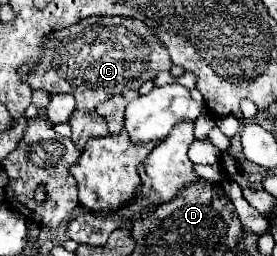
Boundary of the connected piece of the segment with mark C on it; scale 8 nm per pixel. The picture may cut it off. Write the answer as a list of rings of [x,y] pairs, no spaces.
[[[90,16],[90,18],[74,24],[72,30],[60,30],[58,34],[50,34],[44,42],[44,48],[46,48],[46,54],[42,56],[42,62],[38,62],[38,66],[34,66],[34,70],[22,68],[26,82],[30,82],[30,86],[34,90],[46,90],[50,94],[54,94],[54,92],[74,94],[74,98],[78,102],[76,108],[82,112],[92,112],[100,102],[108,100],[108,96],[122,94],[124,90],[138,90],[144,82],[152,80],[160,70],[172,68],[168,50],[162,46],[160,38],[138,18]]]

